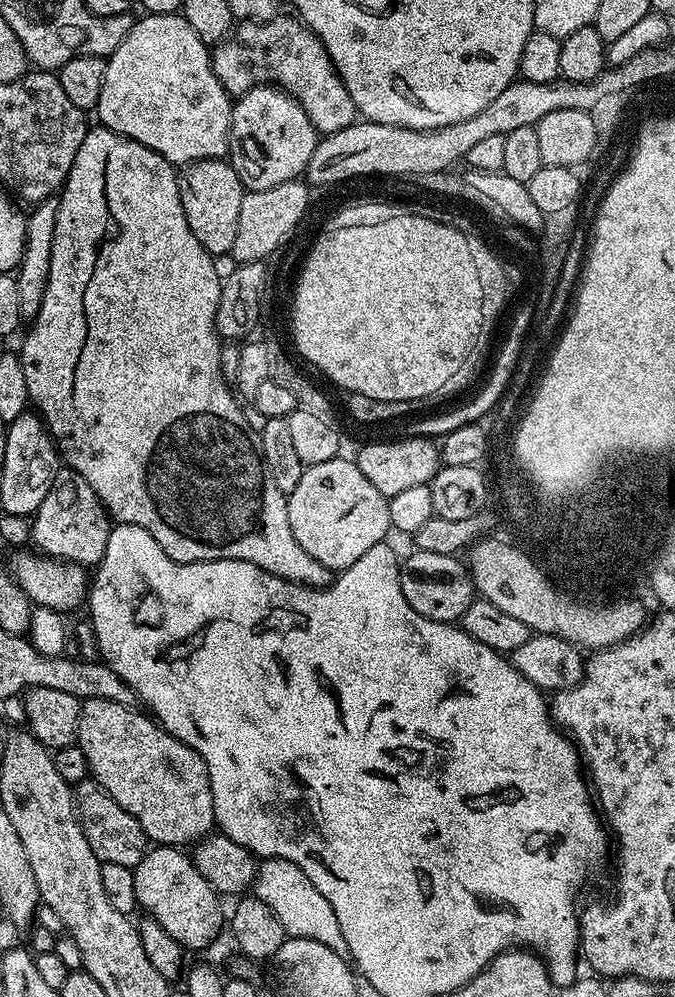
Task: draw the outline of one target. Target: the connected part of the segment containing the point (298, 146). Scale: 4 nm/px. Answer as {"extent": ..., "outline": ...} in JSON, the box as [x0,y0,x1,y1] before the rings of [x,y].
{"extent":[227,86,318,191],"outline":[[[261,86],[252,88],[232,105],[227,159],[247,191],[270,190],[270,186],[307,173],[317,139],[318,133],[306,110],[293,96],[275,86]]]}

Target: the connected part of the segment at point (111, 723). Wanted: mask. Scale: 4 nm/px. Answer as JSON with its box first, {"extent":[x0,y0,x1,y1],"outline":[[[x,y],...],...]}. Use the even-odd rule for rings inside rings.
{"extent":[76,698,216,845],"outline":[[[102,698],[81,703],[76,744],[82,754],[86,754],[91,779],[101,784],[114,798],[114,802],[118,802],[118,806],[126,810],[126,814],[134,814],[138,826],[142,826],[144,835],[153,845],[195,845],[216,828],[214,794],[210,790],[206,762],[193,748],[160,727],[151,715],[143,711],[135,712],[134,709],[135,707]]]}

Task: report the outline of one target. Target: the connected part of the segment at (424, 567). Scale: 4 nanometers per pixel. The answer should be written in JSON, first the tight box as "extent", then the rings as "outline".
{"extent":[398,550,473,624],"outline":[[[412,550],[405,560],[403,557],[398,575],[402,594],[406,594],[406,602],[410,602],[410,606],[414,606],[418,614],[431,620],[443,624],[459,621],[473,602],[472,576],[468,573],[467,563],[456,556]]]}

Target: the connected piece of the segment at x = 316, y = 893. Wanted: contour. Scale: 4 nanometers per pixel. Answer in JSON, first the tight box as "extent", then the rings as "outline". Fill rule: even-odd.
{"extent":[254,860,348,956],"outline":[[[264,860],[256,870],[254,894],[262,902],[266,902],[266,906],[270,906],[274,914],[278,914],[278,922],[282,922],[289,937],[313,939],[330,947],[335,954],[348,956],[346,938],[342,938],[342,929],[338,926],[338,918],[334,918],[330,902],[322,898],[318,886],[314,886],[314,882],[310,882],[310,878],[306,878],[306,874],[302,874],[302,870],[294,866],[294,862]]]}

